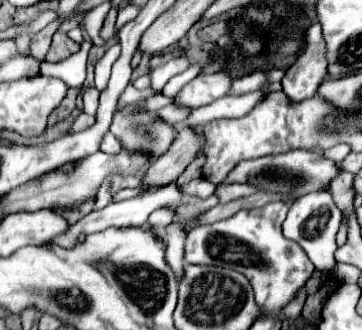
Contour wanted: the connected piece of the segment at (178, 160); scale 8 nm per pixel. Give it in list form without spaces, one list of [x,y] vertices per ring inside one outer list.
[[[184,128],[176,134],[172,146],[156,158],[148,170],[142,176],[142,188],[144,190],[154,190],[172,184],[184,168],[194,160],[196,152],[202,148],[202,140],[198,138],[198,130],[194,128]]]

